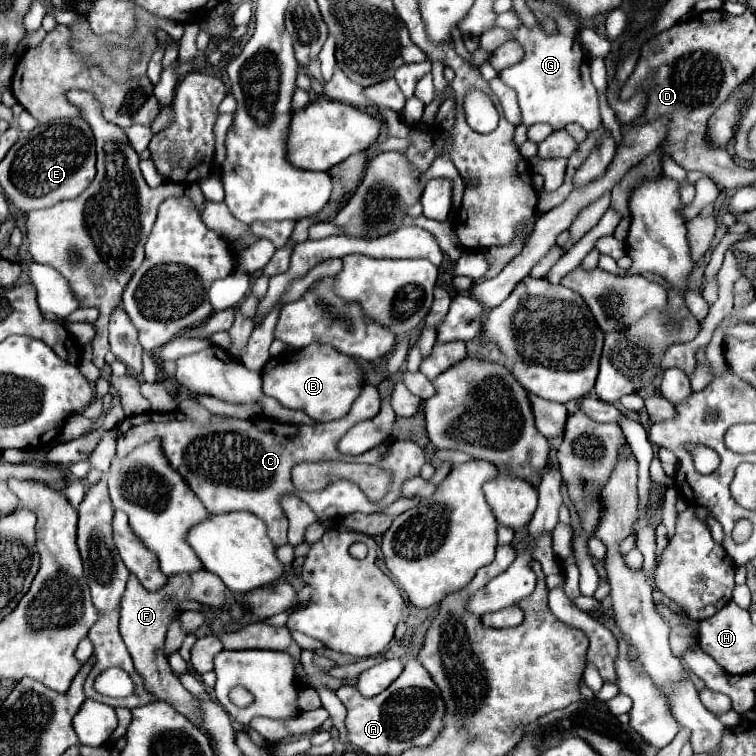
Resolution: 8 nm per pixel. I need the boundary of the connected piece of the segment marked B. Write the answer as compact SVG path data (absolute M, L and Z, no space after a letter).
M311 345L299 351L283 351L263 367L263 393L287 409L299 409L315 421L335 421L347 415L363 387L363 371L353 357L327 345Z

